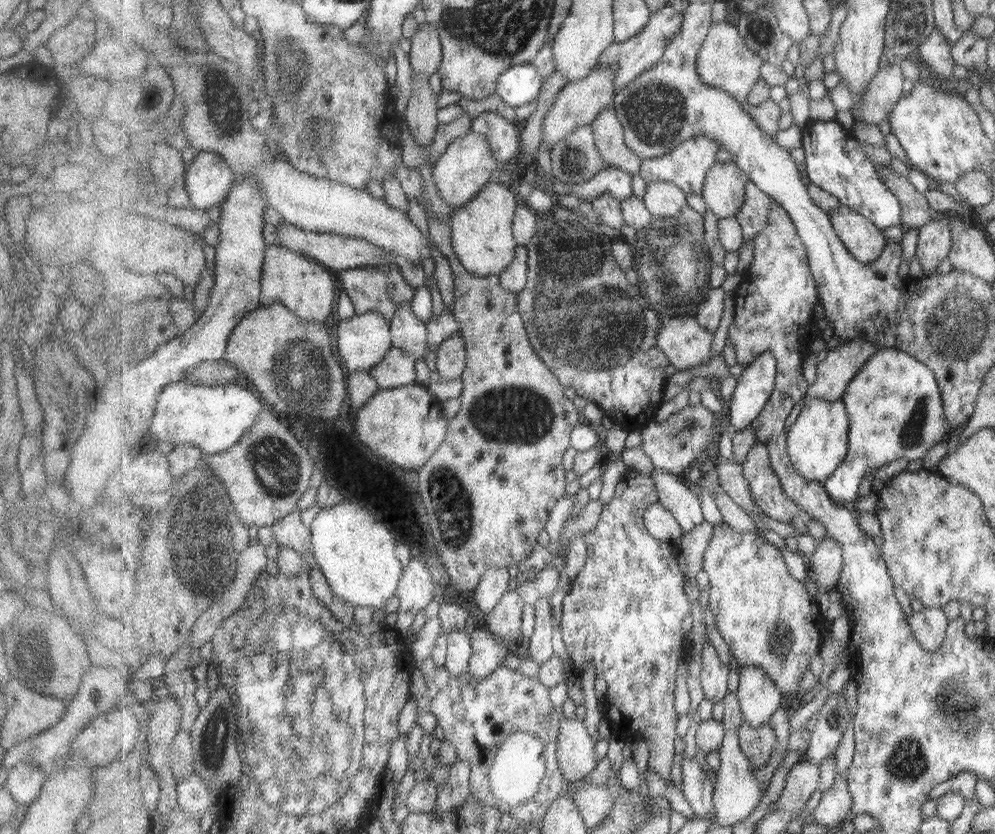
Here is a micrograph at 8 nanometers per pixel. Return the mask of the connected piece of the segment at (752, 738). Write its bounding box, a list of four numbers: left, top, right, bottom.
[738,721,780,768]

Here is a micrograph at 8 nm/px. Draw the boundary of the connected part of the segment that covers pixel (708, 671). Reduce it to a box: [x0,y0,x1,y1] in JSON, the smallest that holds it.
[699,644,733,703]

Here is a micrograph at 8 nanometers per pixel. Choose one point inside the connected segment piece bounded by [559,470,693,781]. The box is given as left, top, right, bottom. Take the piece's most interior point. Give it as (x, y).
(624, 614)

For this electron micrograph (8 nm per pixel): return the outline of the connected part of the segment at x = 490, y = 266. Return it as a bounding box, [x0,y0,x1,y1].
[450,179,521,277]

